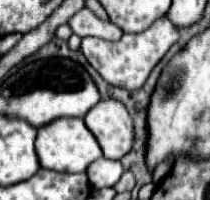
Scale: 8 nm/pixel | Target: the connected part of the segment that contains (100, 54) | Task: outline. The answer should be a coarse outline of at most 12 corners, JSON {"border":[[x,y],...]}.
{"border":[[161,17],[119,41],[85,37],[81,51],[107,83],[145,85],[179,41]]}

